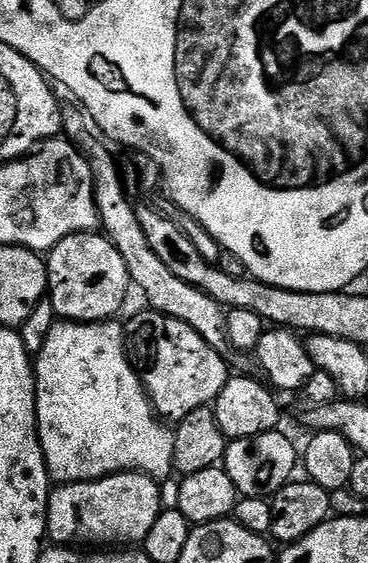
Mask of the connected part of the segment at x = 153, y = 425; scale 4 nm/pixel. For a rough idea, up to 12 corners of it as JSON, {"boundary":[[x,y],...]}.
{"boundary":[[56,322],[38,356],[49,479],[173,475],[116,322]]}

